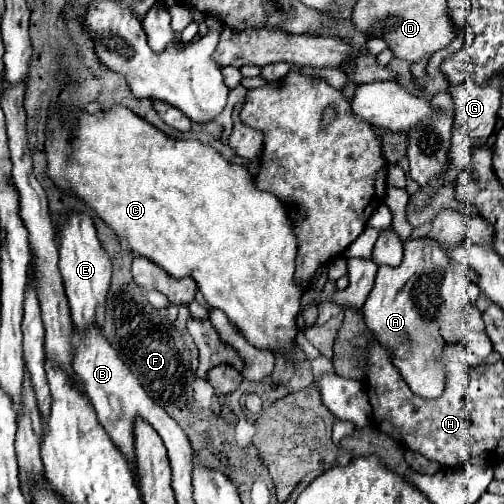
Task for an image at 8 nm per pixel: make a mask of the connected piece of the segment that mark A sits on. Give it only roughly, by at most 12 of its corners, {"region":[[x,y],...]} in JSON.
{"region":[[432,238],[378,266],[362,306],[410,390],[444,390],[454,272]]}

